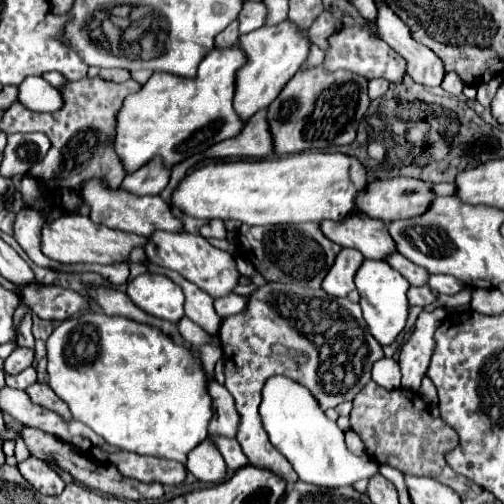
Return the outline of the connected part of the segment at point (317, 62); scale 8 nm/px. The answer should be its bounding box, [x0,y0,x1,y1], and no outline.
[300,43,324,71]

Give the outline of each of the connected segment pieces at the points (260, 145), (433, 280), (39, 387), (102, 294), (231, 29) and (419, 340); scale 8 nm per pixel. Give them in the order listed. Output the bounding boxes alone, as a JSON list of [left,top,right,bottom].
[[204,109,272,159],[428,275,466,295],[26,383,72,419],[88,287,184,343],[216,21,240,49],[398,309,446,391]]

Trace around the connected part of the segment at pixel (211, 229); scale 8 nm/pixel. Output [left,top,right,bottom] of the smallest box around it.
[200,219,226,239]

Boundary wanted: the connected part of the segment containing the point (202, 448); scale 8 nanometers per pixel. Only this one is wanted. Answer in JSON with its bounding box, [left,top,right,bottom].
[186,439,226,483]

